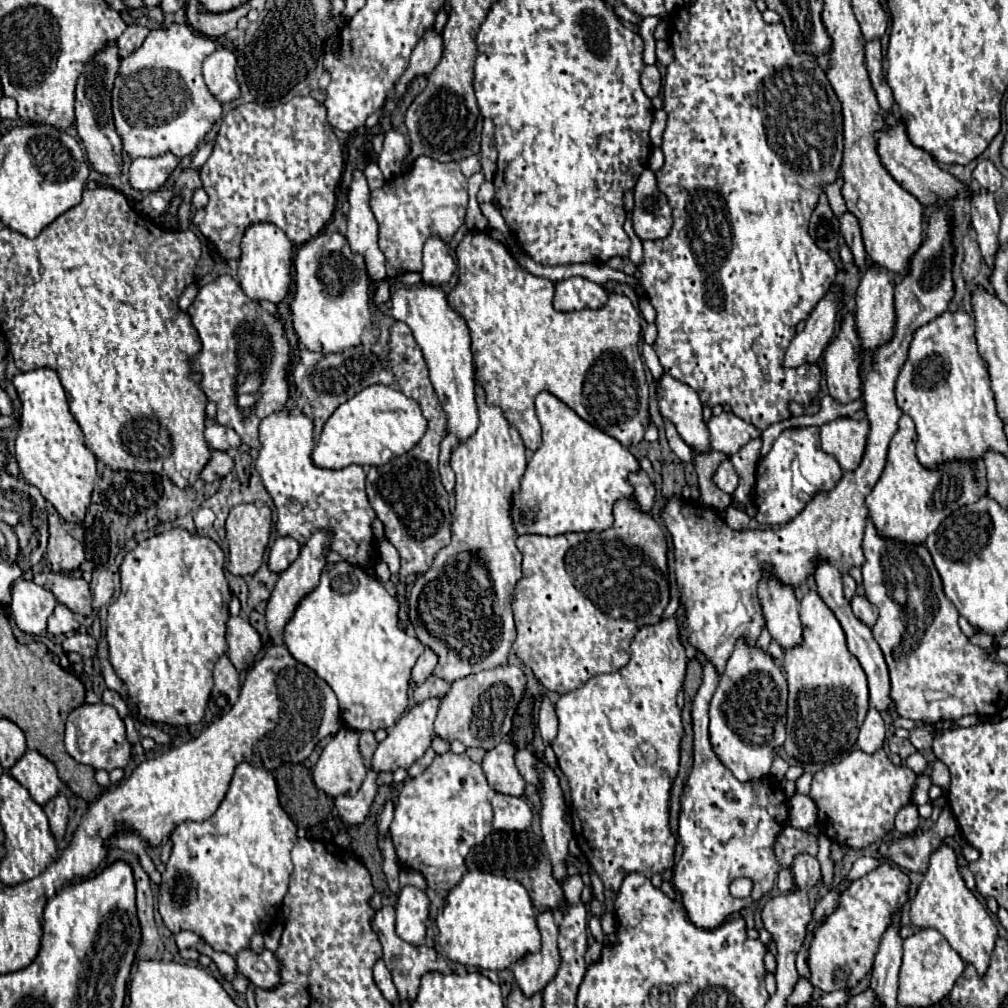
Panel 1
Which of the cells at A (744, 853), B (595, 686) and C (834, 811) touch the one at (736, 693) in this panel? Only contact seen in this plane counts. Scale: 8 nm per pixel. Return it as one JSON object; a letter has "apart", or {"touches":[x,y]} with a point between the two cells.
{"A":{"touches":[712,744]},"B":"apart","C":"apart"}

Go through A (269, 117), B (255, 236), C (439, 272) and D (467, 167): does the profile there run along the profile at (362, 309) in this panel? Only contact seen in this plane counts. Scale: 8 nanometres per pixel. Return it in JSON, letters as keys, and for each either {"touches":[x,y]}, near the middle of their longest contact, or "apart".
{"A":{"touches":[310,239]},"B":{"touches":[292,256]},"C":"apart","D":"apart"}

